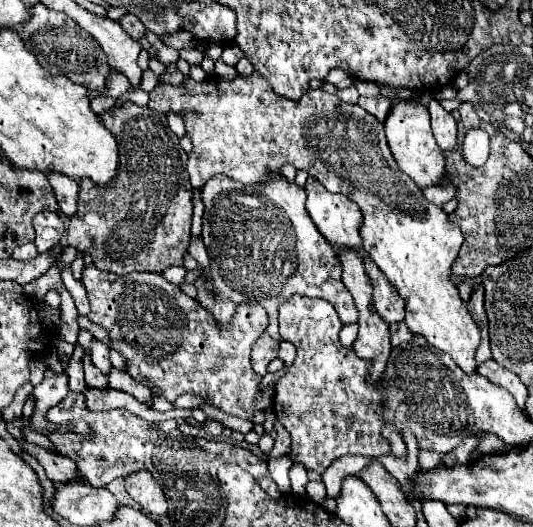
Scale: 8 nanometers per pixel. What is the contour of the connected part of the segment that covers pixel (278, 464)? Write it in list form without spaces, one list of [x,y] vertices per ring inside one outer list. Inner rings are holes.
[[[284,455],[284,457],[270,457],[268,459],[268,469],[270,469],[270,475],[272,475],[272,479],[276,481],[276,485],[278,485],[278,489],[282,491],[282,493],[286,493],[286,491],[292,491],[292,485],[290,485],[290,477],[288,477],[288,473],[290,473],[290,469],[292,469],[292,459],[288,457],[288,455]]]

